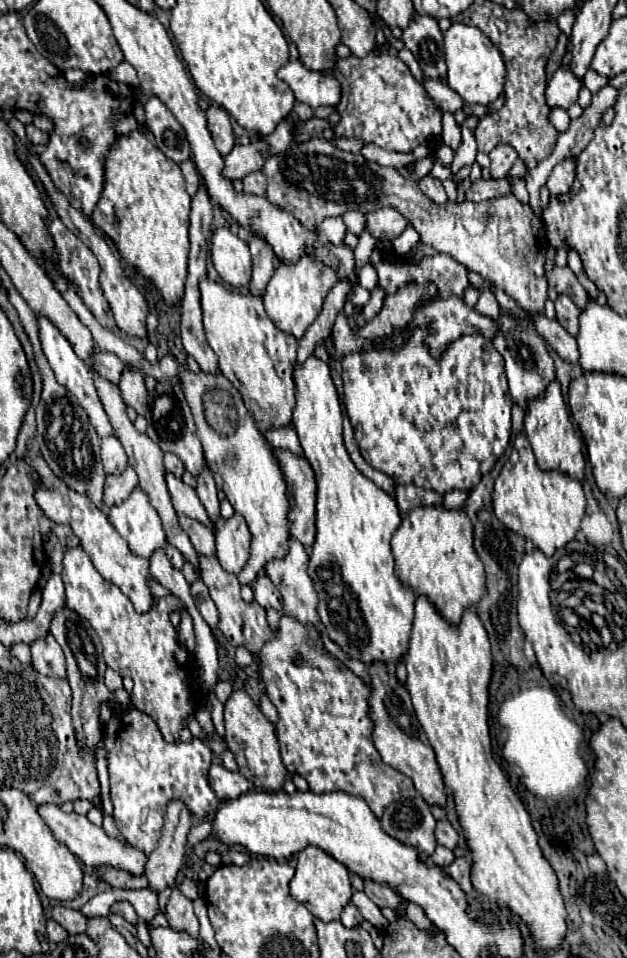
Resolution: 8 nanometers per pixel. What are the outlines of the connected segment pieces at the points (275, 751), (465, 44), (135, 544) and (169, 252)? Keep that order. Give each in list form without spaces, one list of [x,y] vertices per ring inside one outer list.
[[[244,689],[232,691],[224,705],[224,721],[226,721],[226,743],[228,749],[234,753],[234,759],[240,767],[240,773],[254,781],[256,789],[280,789],[286,779],[286,769],[282,765],[274,725],[264,717],[262,709],[250,699],[250,695]]]
[[[452,23],[452,27],[444,33],[444,49],[446,49],[446,65],[448,65],[448,85],[470,105],[490,105],[498,99],[504,89],[504,59],[492,41],[476,27],[468,27],[462,23]]]
[[[136,487],[120,505],[110,507],[108,519],[128,541],[132,553],[140,557],[150,557],[158,547],[166,545],[166,533],[160,517],[140,487]]]
[[[140,131],[120,135],[104,159],[104,189],[92,223],[108,235],[122,257],[152,279],[166,303],[176,303],[184,295],[188,263],[188,215],[190,195],[186,193],[180,167],[152,145]]]

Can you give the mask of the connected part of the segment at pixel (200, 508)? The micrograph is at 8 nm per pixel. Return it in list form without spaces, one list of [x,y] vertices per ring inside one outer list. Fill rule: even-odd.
[[[166,473],[166,483],[168,483],[168,491],[172,497],[172,505],[176,509],[176,513],[184,513],[196,521],[200,521],[202,525],[208,525],[208,529],[216,529],[214,521],[208,517],[204,505],[200,505],[200,499],[196,497],[196,491],[188,485],[182,483],[182,479],[176,479],[172,473]]]

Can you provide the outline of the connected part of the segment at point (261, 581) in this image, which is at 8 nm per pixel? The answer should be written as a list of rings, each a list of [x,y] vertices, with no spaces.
[[[260,573],[252,585],[254,589],[254,597],[262,607],[272,607],[276,611],[282,611],[282,601],[280,601],[280,591],[276,589],[276,585],[272,585],[272,581]]]

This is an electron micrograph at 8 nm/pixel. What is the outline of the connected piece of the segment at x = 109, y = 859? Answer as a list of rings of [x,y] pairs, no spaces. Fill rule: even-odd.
[[[52,803],[40,805],[38,811],[44,817],[46,825],[52,829],[54,837],[60,843],[64,843],[86,867],[110,865],[110,867],[116,867],[116,869],[124,869],[126,873],[132,873],[132,875],[144,875],[144,865],[146,865],[148,857],[144,853],[140,853],[140,849],[136,849],[136,847],[132,847],[128,843],[122,843],[122,841],[106,835],[106,831],[102,827],[96,827],[84,815],[64,813],[58,805],[52,805]]]

